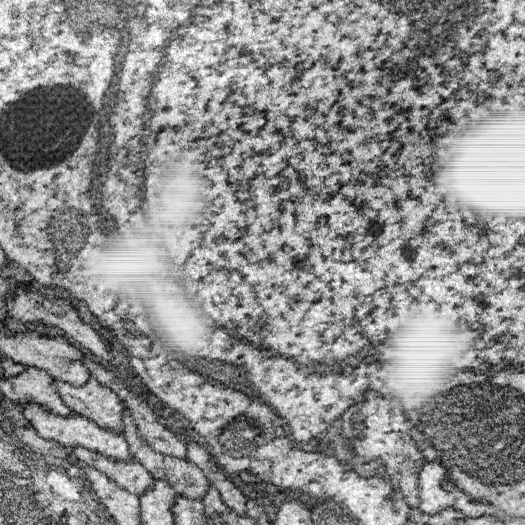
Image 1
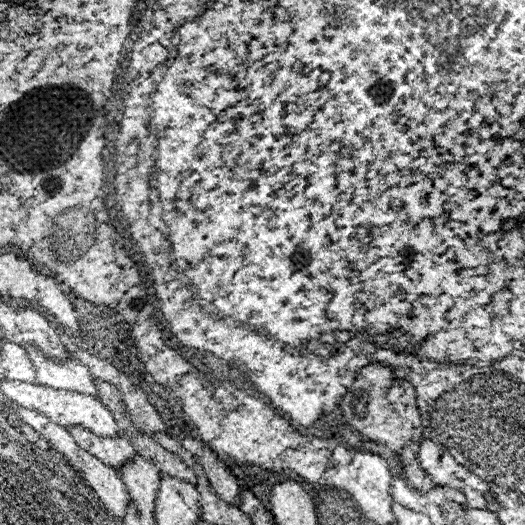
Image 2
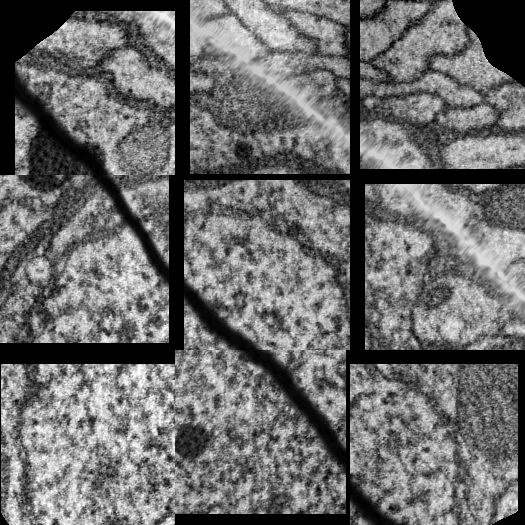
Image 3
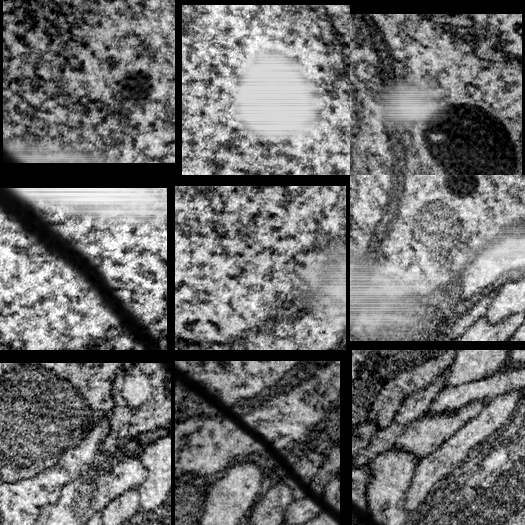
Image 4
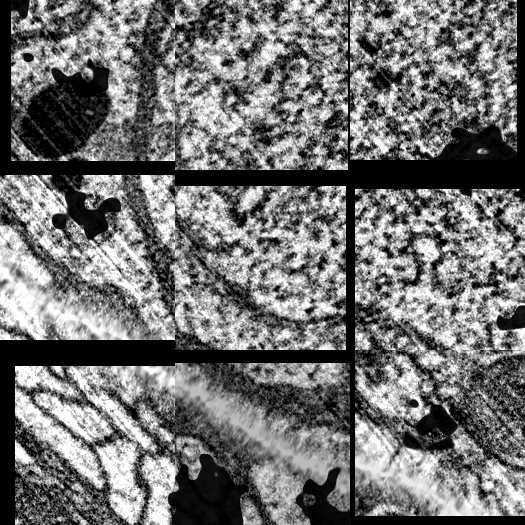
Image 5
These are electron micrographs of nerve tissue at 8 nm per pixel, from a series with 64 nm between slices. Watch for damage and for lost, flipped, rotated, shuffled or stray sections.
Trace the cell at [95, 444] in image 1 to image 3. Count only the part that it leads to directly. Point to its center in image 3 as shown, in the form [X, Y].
[275, 31]

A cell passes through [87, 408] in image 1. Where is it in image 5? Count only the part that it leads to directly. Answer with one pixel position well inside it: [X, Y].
[4, 306]

